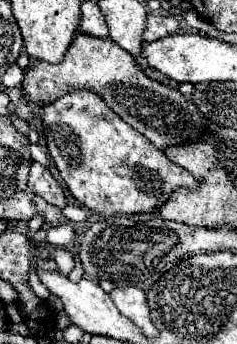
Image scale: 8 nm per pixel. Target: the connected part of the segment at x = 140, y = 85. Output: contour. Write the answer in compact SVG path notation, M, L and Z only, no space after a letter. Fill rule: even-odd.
M81 32L75 34L75 40L59 64L31 60L21 88L25 100L33 104L51 104L73 90L93 90L105 98L105 104L113 112L125 116L127 122L145 138L149 138L159 150L185 140L197 140L199 132L205 128L205 120L191 98L187 102L187 96L183 96L179 90L171 90L169 86L147 78L135 64L135 58L129 56L129 52L125 52L121 46L113 44L113 40L95 38Z

